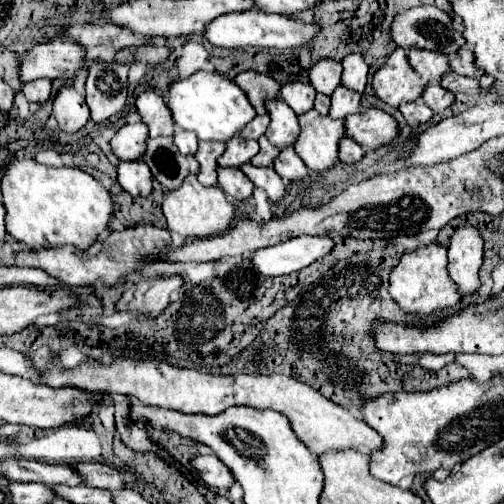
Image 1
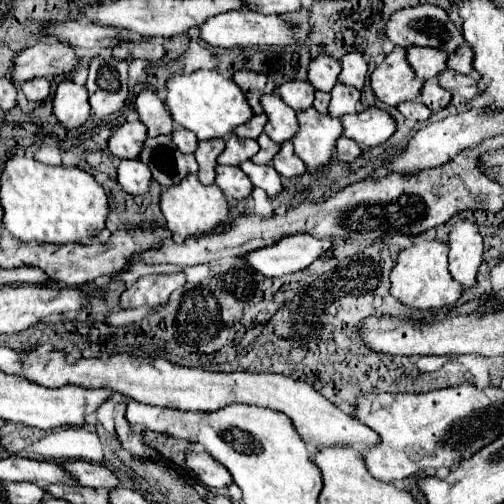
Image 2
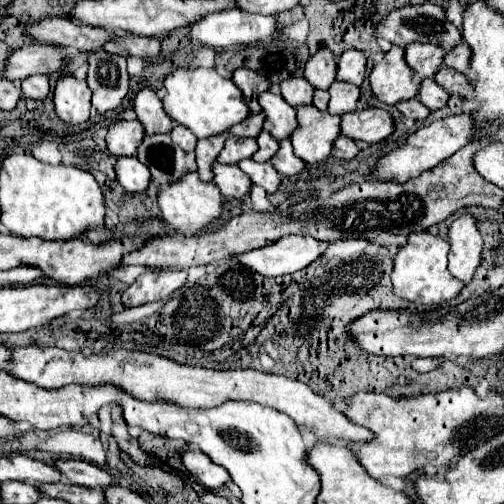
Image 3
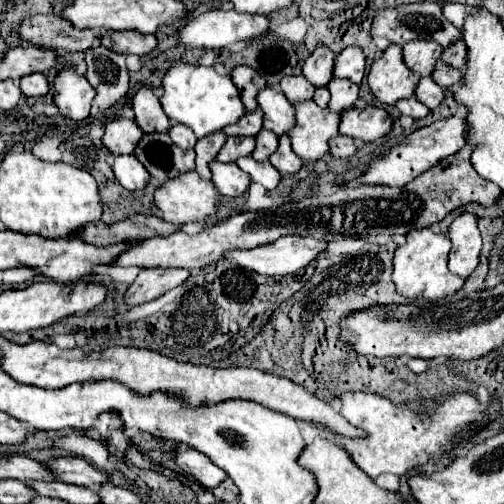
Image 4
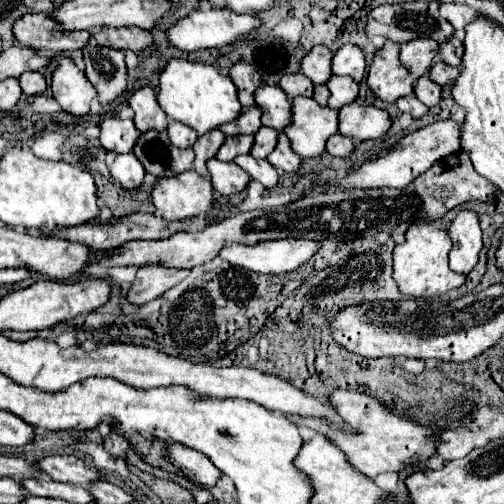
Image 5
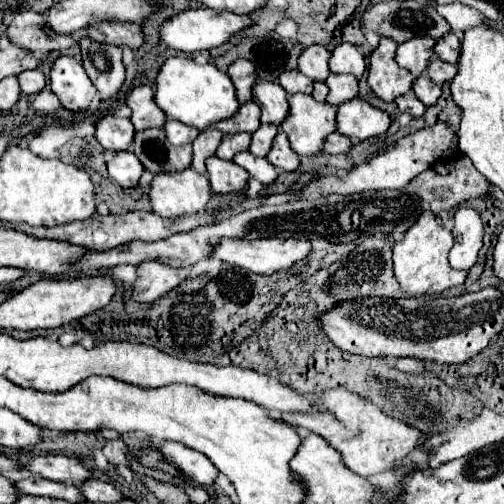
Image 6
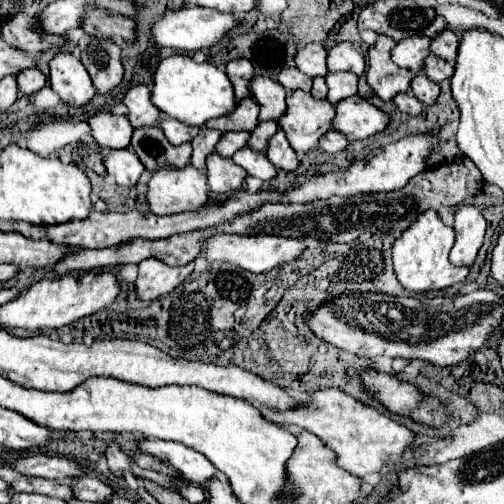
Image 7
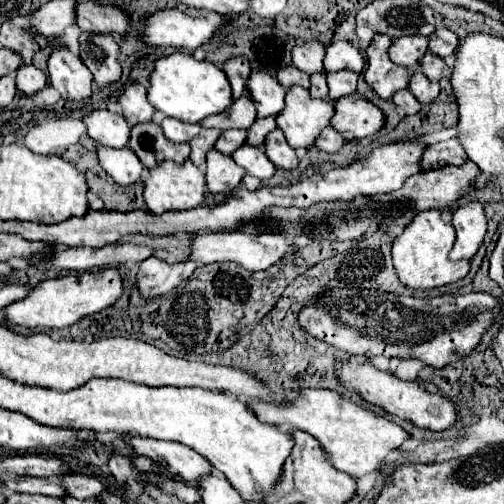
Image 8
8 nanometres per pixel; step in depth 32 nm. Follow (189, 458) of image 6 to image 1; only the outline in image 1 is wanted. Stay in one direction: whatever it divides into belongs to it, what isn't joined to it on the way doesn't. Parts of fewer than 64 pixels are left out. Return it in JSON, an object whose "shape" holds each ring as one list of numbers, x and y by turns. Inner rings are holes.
{"shape":[[200,454,200,456,196,456,196,458,192,460,192,464,196,466,198,476,202,478,202,482,204,482,208,488,228,490,230,486,236,484,236,478,234,478,234,474,230,472,230,468,226,468,226,464,220,462,216,456]]}

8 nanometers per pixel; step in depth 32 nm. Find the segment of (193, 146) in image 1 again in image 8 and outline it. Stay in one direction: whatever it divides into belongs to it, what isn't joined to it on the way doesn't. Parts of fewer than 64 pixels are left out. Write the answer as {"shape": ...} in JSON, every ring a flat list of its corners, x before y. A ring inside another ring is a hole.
{"shape":[[164,118,162,120,162,130,164,130,164,136,176,144,180,142,190,142,198,132,200,132,200,126,198,124,184,124,176,118]]}

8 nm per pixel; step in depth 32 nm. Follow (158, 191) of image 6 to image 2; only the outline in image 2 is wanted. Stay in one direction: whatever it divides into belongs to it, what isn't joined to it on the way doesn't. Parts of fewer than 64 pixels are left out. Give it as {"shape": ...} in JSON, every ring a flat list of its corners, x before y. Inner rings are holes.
{"shape":[[188,174,182,180,182,184,178,184,178,186,164,188,160,208,162,208,162,214,168,222,168,230,176,232,184,238,214,232,218,226,222,226,228,220,228,214,230,214,230,206,228,206,224,192,216,184,212,184,212,186,200,184,196,174]]}

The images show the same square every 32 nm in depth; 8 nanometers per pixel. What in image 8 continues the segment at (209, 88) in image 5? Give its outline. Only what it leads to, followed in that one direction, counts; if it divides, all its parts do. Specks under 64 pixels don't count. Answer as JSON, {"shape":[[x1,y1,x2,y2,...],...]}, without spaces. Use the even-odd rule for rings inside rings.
{"shape":[[170,54,166,58,160,58,154,64,154,70,150,74,150,88,148,88,148,102,164,112,166,116,172,116,176,120,198,124,208,116,220,114,228,110,234,102,230,82,226,74,214,66,212,62,198,62,190,54]]}

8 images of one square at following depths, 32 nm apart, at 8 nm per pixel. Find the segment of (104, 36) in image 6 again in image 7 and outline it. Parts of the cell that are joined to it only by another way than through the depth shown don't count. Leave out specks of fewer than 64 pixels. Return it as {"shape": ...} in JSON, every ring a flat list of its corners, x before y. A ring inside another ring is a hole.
{"shape":[[88,12,88,18,84,22,84,32,112,42,136,42,136,22,124,20,122,16,108,16,106,12]]}

